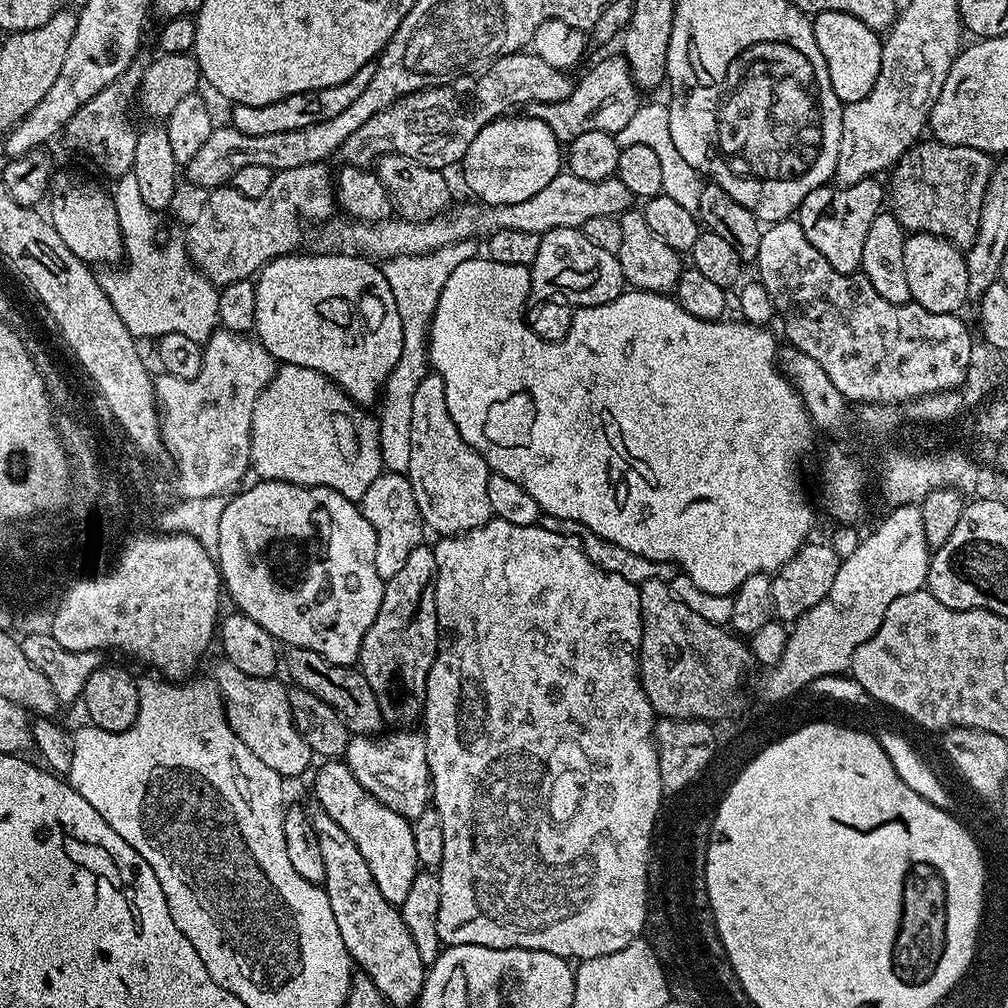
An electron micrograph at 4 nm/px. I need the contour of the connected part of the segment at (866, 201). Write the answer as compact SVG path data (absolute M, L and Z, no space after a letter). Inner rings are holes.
M869 178L843 186L825 186L806 194L806 198L802 198L798 209L802 234L806 234L806 242L810 242L810 246L814 246L814 250L818 250L818 254L822 254L822 258L826 258L826 262L830 262L830 266L838 270L838 274L860 272L862 246L866 242L866 234L870 231L870 222L874 222L874 218L882 211L883 204L880 203L883 200L885 203L886 200L885 185L879 184L878 181L879 179Z

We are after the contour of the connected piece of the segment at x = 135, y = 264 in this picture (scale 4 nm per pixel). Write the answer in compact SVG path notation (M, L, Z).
M132 171L127 172L126 174L120 176L116 181L116 188L112 190L112 197L114 200L119 226L121 228L122 240L124 244L124 263L123 266L118 266L115 268L105 269L99 275L100 285L102 286L105 294L111 300L111 304L114 306L115 310L118 312L119 317L122 318L123 324L126 326L128 330L132 333L133 336L137 338L143 339L148 337L150 339L158 338L162 334L168 333L176 333L183 334L186 338L192 338L195 341L205 343L209 337L212 336L212 333L217 331L219 320L218 316L218 298L219 298L219 289L212 284L206 275L203 272L197 271L195 265L192 265L191 260L188 256L188 247L187 247L187 239L185 238L184 232L182 228L178 228L174 224L170 224L164 220L164 216L161 213L158 213L154 210L150 210L148 206L146 206L146 202L142 199L142 194L139 193L138 187L138 178L134 176Z

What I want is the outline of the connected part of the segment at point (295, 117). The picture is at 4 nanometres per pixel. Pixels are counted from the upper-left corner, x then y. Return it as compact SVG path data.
M375 63L362 66L358 74L352 78L346 78L336 86L326 86L319 92L299 92L290 94L278 102L270 102L266 106L246 106L237 104L231 110L231 127L238 129L242 134L282 134L290 130L302 130L306 126L314 126L318 122L330 122L330 118L338 118L342 110L347 110L350 105L370 86L370 78L374 78Z

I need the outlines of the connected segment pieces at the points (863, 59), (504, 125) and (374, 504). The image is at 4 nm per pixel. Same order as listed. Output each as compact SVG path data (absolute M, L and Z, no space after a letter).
M841 12L815 13L812 29L818 50L822 50L822 58L826 58L826 70L830 74L830 86L834 94L838 94L843 105L862 102L862 98L874 90L874 82L878 78L882 62L881 37L870 26L866 26L866 22Z
M535 116L497 117L475 135L460 163L467 188L477 201L513 205L538 194L562 170L562 144L548 124Z
M383 471L366 494L358 501L358 507L364 513L366 522L374 526L374 570L378 570L378 578L382 581L394 578L402 566L406 566L406 558L410 550L414 550L425 539L426 525L420 516L418 502L414 502L414 490L410 486L407 475Z

